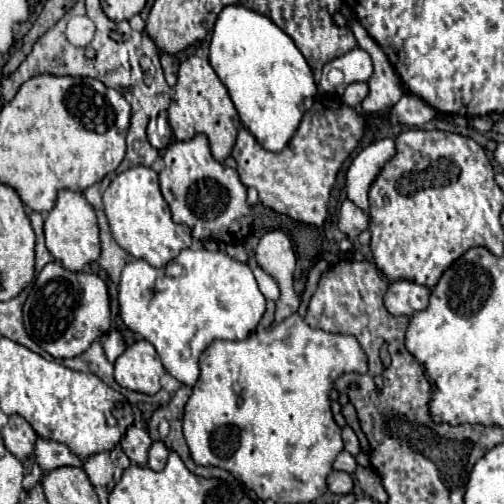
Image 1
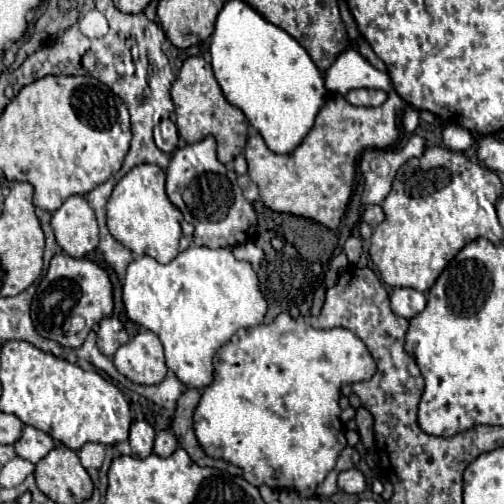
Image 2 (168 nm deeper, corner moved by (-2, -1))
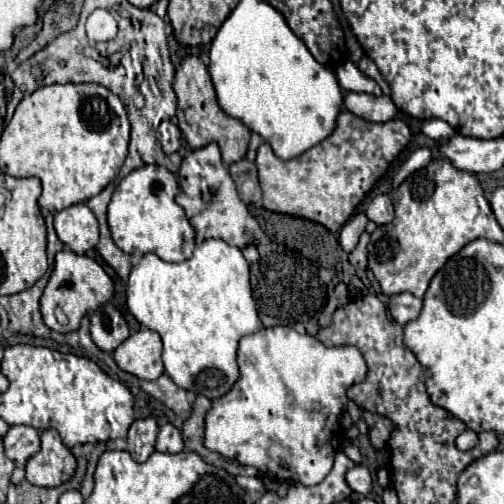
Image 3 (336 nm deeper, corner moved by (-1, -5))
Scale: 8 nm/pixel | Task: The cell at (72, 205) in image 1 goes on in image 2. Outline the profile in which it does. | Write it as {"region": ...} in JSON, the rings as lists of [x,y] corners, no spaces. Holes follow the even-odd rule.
{"region":[[[72,195],[52,213],[52,229],[58,245],[70,257],[84,257],[98,247],[98,223],[92,207],[80,195]]]}

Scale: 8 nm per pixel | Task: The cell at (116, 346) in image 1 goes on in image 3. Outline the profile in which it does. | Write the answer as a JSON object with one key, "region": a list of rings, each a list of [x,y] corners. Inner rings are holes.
{"region":[[[111,303],[93,311],[91,337],[93,337],[95,345],[105,353],[113,353],[129,337],[127,321]]]}

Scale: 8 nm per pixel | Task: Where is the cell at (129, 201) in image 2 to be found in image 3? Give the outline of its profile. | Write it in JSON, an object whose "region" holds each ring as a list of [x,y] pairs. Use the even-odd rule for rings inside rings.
{"region":[[[143,165],[129,173],[113,191],[109,201],[109,229],[115,245],[133,255],[143,257],[145,253],[155,253],[163,261],[183,261],[183,209],[175,203],[179,185],[173,173],[159,165]]]}

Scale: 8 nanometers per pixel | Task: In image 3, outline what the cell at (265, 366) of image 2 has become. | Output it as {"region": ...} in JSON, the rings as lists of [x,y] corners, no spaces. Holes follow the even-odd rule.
{"region":[[[275,325],[241,337],[237,363],[241,373],[239,381],[229,393],[215,399],[211,411],[205,415],[205,447],[223,457],[237,459],[241,465],[255,465],[259,473],[267,475],[271,481],[297,481],[307,487],[323,481],[333,467],[335,453],[341,449],[339,417],[343,405],[347,405],[345,393],[351,385],[361,383],[367,377],[367,363],[359,349],[353,345],[327,347],[309,333],[301,335],[293,327]]]}

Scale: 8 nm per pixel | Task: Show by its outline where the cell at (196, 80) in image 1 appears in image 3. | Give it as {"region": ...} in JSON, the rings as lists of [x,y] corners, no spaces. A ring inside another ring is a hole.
{"region":[[[187,57],[183,59],[179,71],[175,73],[173,89],[177,95],[177,119],[179,119],[179,129],[185,135],[187,143],[191,149],[199,149],[211,141],[215,141],[221,149],[221,157],[225,165],[237,163],[245,157],[247,145],[249,145],[249,135],[251,131],[235,117],[229,117],[217,103],[217,93],[211,81],[211,75],[207,67],[203,65],[201,59],[197,57]]]}

